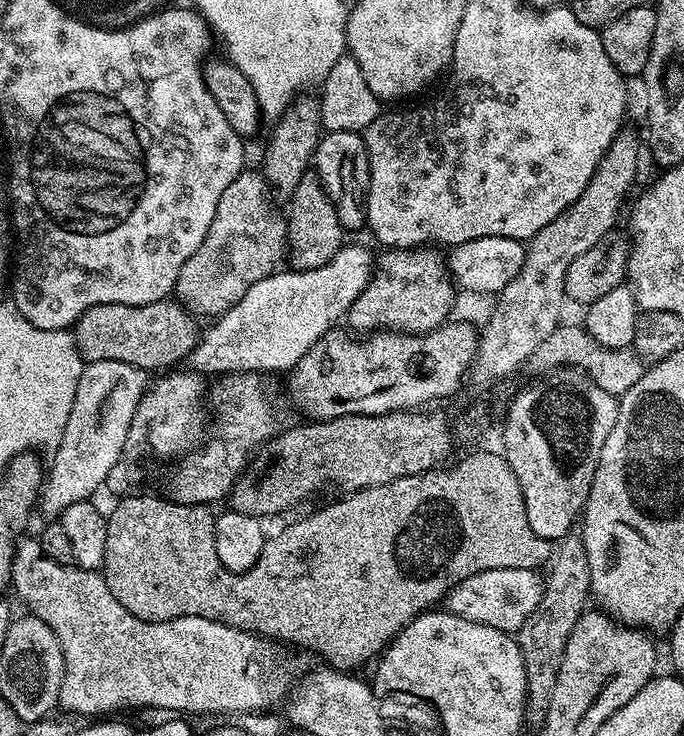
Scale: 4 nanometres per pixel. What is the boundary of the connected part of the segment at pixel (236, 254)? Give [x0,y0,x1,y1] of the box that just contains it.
[175,171,288,318]

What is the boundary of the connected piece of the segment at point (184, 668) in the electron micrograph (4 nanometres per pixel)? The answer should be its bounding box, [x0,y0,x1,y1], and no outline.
[11,538,287,718]

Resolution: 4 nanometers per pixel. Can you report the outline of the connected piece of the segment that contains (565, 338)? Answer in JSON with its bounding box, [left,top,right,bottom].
[527,323,646,398]

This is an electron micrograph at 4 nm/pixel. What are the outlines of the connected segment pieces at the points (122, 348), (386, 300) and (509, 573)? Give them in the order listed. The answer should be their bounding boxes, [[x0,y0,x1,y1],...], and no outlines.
[[74,298,202,370],[346,246,458,334],[446,568,544,634]]

